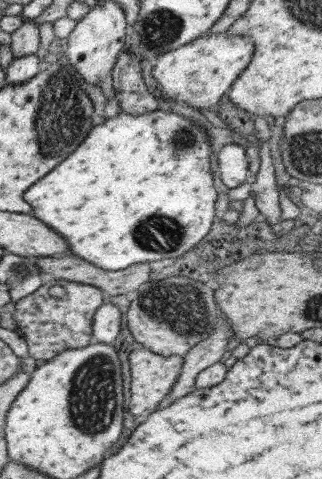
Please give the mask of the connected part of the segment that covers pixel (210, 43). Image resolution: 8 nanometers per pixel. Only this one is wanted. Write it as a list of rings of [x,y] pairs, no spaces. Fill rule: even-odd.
[[[225,32],[209,33],[157,56],[151,69],[164,99],[186,103],[200,112],[210,114],[216,102],[248,65],[252,55],[252,39],[242,36],[230,36]]]

